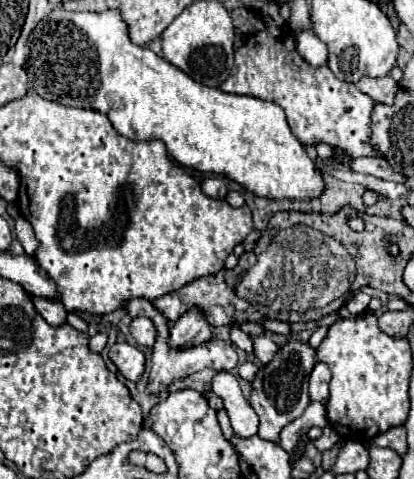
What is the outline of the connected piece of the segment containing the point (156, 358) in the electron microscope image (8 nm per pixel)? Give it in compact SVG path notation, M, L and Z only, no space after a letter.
M140 298L126 300L122 304L122 308L126 310L126 314L130 318L134 318L134 316L148 316L148 318L152 318L154 324L156 324L156 330L158 330L154 352L152 352L152 368L150 368L150 376L148 376L148 384L146 384L146 390L150 394L162 394L162 392L168 390L168 386L174 380L180 380L180 378L184 378L184 376L188 376L192 372L198 372L202 368L208 368L208 366L214 368L214 370L226 370L226 372L236 368L236 350L234 350L232 344L222 342L222 340L210 340L210 342L204 342L200 346L192 346L188 350L170 350L168 344L166 344L168 330L170 330L168 322L166 322L166 318L156 308L152 308L150 300L140 300Z

